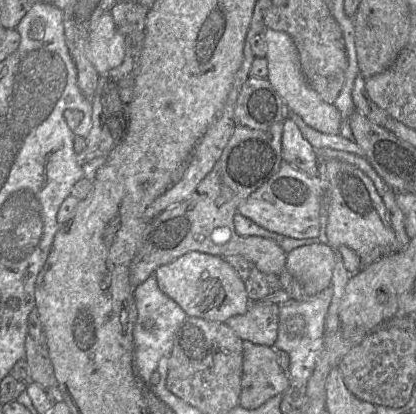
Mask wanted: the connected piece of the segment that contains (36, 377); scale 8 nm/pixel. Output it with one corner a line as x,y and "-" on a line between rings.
27,336
25,340
25,357
30,370
30,382
47,389
57,387
53,364
46,346
40,345

